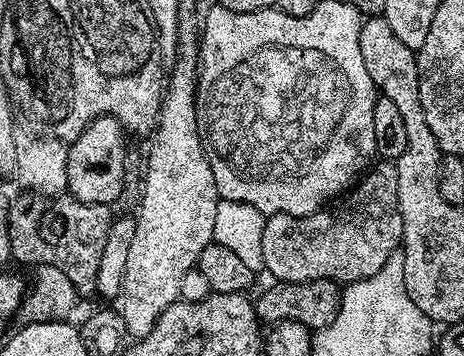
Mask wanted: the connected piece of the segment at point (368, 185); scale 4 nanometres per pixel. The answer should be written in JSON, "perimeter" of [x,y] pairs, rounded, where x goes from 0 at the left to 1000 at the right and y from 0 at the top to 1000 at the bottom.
{"perimeter":[[[823,449],[813,461],[800,463],[774,497],[772,508],[735,548],[726,562],[700,576],[692,590],[672,596],[664,607],[621,607],[619,601],[586,601],[580,604],[569,629],[569,663],[565,666],[565,733],[563,744],[573,747],[573,758],[584,770],[584,784],[601,792],[670,792],[672,787],[698,787],[705,781],[709,792],[724,792],[731,798],[752,798],[759,792],[774,792],[787,781],[810,775],[810,764],[819,764],[819,753],[828,753],[828,742],[866,688],[866,610],[862,607],[862,573],[853,551],[853,466],[847,452]]]}

